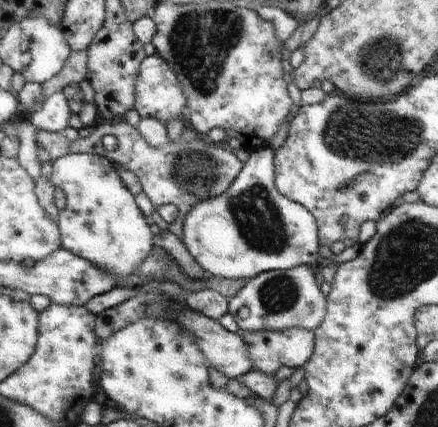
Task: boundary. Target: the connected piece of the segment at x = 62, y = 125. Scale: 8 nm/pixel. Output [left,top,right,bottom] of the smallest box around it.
[30,92,73,132]

